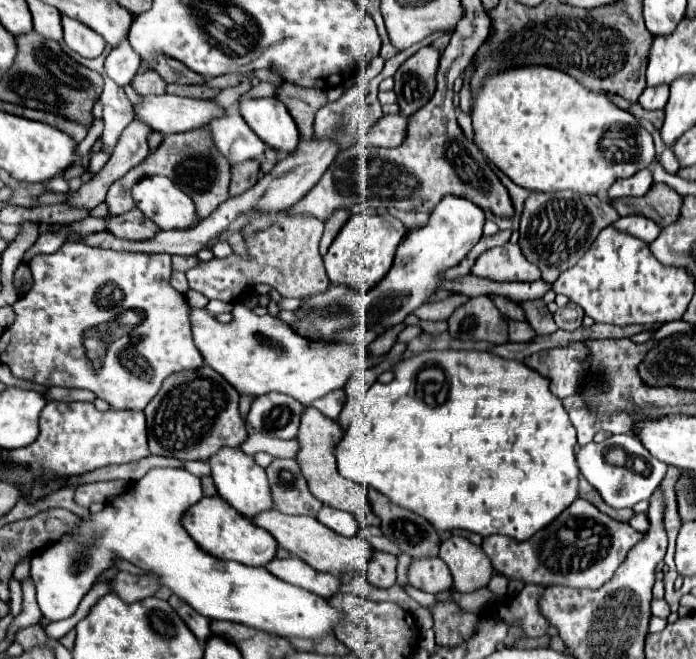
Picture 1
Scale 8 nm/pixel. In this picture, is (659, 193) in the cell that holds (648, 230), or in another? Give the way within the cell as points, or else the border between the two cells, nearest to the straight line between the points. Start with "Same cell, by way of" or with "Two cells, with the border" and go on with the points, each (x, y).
Two cells, with the border (619, 217), (629, 215), (640, 215), (646, 218), (650, 218), (650, 220), (654, 220), (654, 222), (657, 222), (663, 229)

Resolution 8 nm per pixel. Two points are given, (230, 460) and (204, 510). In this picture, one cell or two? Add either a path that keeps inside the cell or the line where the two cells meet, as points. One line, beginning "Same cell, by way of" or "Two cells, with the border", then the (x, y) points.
Two cells, with the border (217, 495), (220, 495), (226, 502), (228, 502), (228, 504), (231, 504), (240, 514), (242, 514), (242, 516), (249, 518)

